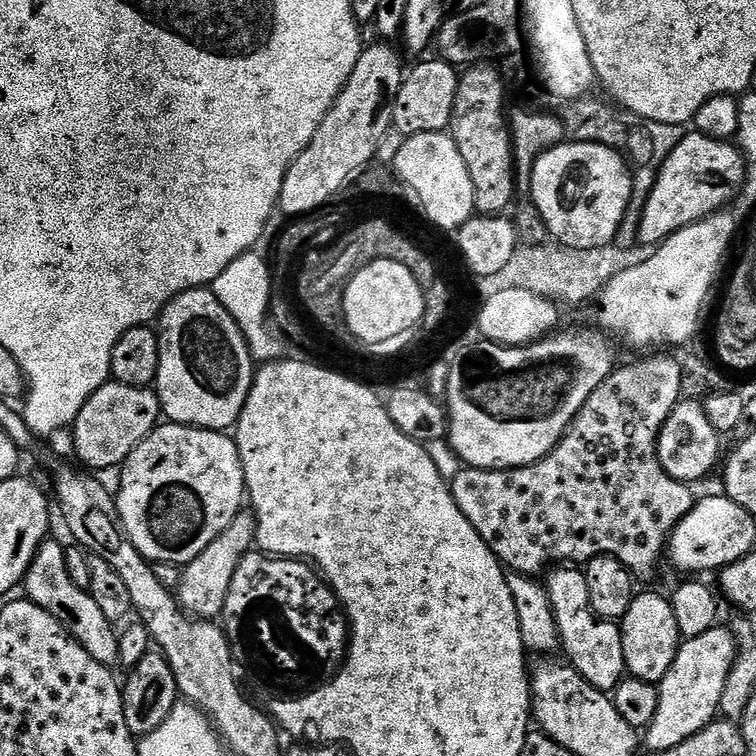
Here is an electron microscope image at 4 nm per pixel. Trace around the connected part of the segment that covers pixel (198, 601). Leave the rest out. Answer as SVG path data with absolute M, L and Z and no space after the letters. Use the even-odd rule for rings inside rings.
M241 510L236 513L230 526L198 554L190 563L183 565L180 573L180 584L174 589L180 601L180 607L193 618L212 620L224 611L226 594L230 590L230 582L234 578L234 570L253 551L256 538L256 518L251 511Z

